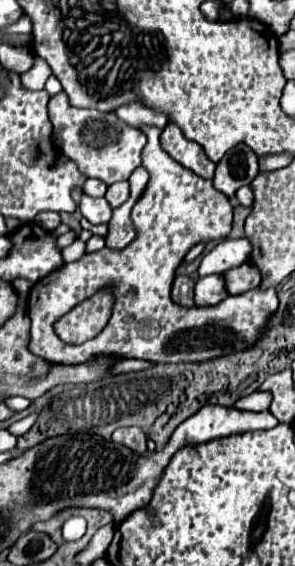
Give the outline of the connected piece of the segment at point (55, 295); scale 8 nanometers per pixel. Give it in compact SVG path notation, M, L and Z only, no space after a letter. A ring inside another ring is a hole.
M141 126L141 130L147 136L143 168L147 168L151 178L143 198L131 210L139 238L121 252L103 248L85 254L81 260L65 264L47 278L41 278L29 290L29 350L47 364L83 364L91 358L135 358L155 364L205 362L253 346L267 324L267 316L279 306L275 288L261 286L239 296L227 296L211 308L185 308L171 300L169 292L175 268L195 244L227 238L233 222L233 206L225 194L213 188L211 180L183 170L183 166L161 150L161 130L157 126ZM105 286L113 286L115 306L103 332L81 346L59 342L59 336L53 334L53 322Z

